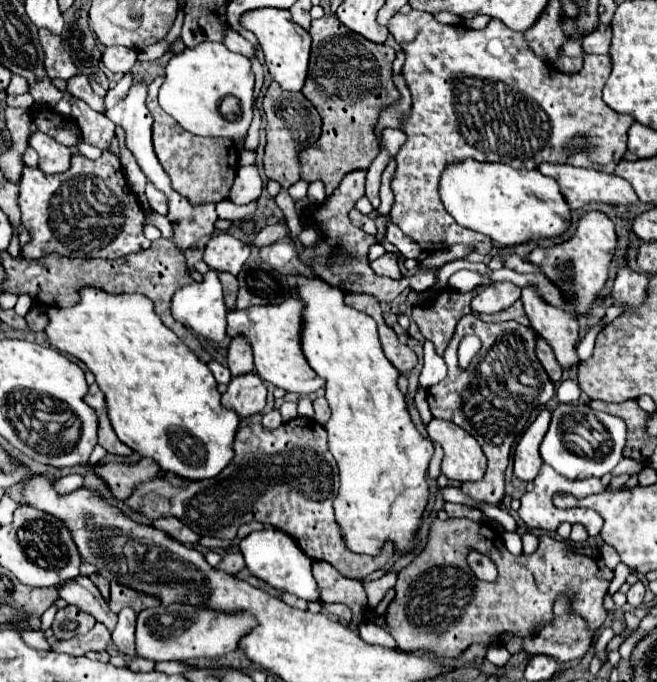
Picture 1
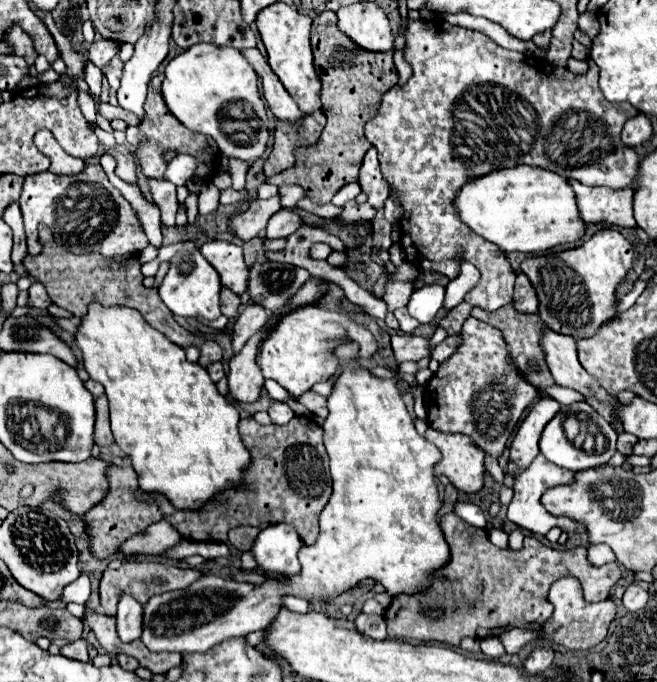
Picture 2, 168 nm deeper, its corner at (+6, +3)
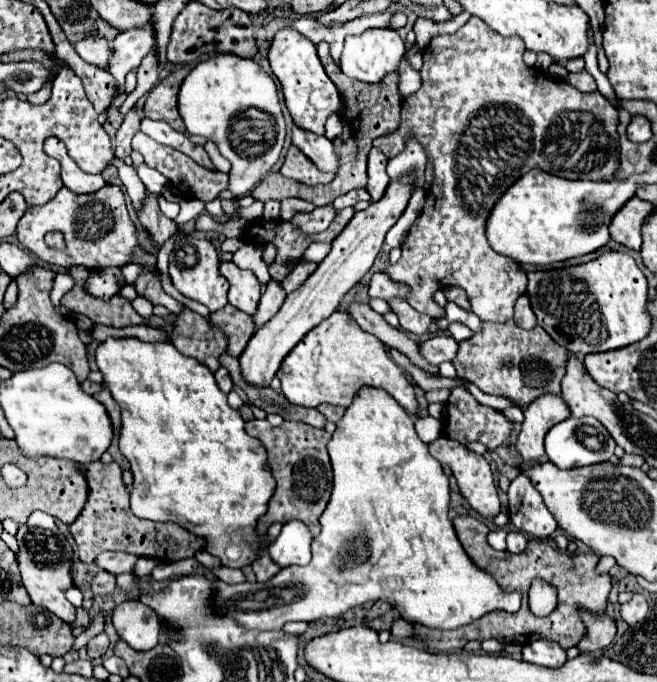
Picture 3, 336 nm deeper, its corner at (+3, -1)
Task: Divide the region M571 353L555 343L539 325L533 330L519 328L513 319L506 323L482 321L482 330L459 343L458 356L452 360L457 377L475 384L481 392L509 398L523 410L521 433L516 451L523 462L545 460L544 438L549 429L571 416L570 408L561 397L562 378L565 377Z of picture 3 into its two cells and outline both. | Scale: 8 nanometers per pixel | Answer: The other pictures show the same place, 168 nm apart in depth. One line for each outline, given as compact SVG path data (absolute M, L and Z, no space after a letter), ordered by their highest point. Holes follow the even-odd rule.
M513 319L506 323L491 323L482 321L482 330L474 333L468 340L459 343L458 356L452 360L457 377L475 384L481 392L502 398L509 398L515 406L522 410L533 400L544 394L561 395L562 378L565 377L567 362L571 353L567 348L555 343L551 336L539 325L533 330L519 328Z
M544 394L523 409L521 433L516 451L523 462L545 460L544 438L549 429L571 416L570 408L561 395Z

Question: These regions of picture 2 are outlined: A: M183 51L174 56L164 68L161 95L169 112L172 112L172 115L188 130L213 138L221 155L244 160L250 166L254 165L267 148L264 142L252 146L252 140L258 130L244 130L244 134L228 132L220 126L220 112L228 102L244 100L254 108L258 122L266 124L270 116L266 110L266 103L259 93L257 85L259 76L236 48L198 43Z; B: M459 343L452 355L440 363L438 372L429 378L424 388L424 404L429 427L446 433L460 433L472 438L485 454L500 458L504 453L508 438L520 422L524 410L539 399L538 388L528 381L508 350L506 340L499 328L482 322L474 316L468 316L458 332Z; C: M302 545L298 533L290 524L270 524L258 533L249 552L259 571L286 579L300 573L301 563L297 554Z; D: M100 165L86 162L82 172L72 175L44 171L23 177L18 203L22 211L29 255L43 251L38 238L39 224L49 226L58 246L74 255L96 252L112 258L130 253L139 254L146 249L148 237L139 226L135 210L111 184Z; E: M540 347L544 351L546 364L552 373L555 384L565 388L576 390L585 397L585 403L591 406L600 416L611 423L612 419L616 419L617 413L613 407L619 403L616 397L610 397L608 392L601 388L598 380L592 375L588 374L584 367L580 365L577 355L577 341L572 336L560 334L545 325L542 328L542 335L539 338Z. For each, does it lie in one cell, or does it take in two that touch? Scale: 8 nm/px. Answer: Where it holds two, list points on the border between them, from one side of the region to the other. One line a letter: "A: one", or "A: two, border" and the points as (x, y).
A: one
B: one
C: one
D: one
E: one

